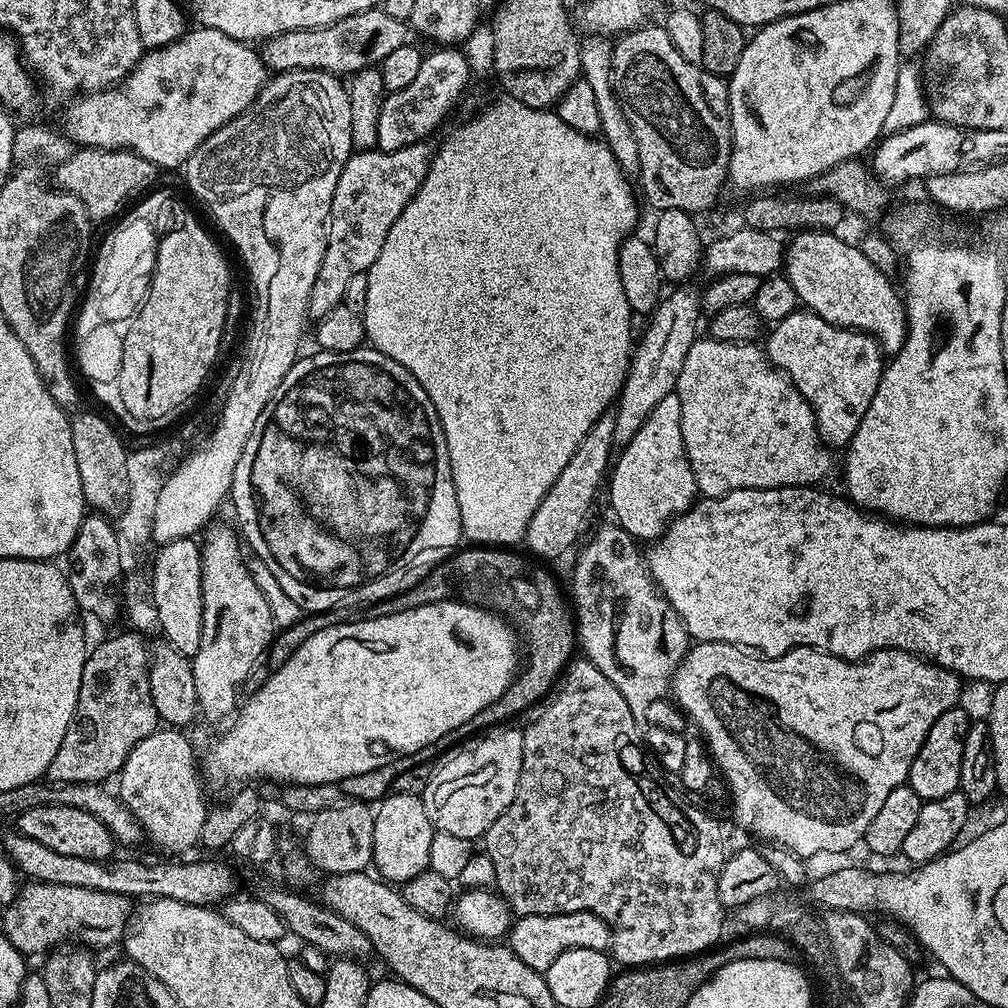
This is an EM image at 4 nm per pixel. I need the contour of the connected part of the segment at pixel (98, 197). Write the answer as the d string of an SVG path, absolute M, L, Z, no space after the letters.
M80 148L73 151L72 156L66 158L66 162L55 165L54 172L56 172L55 187L62 188L66 192L73 192L87 206L89 216L96 222L108 220L112 215L115 217L129 203L127 200L131 196L139 197L145 190L151 189L153 187L153 185L151 186L152 179L158 175L156 165L138 154L128 151L127 148Z

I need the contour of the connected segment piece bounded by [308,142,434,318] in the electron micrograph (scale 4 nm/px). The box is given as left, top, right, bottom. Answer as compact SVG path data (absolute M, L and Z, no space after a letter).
M421 142L393 152L353 151L349 156L346 166L342 166L342 178L338 178L338 186L334 186L326 254L314 290L310 290L309 317L319 318L341 307L350 278L367 272L374 258L382 254L382 242L386 242L390 226L398 222L398 214L406 210L410 198L426 178L434 155L433 145L430 145Z

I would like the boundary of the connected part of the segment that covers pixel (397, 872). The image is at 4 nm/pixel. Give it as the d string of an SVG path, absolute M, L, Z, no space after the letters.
M397 792L384 796L375 805L374 844L372 864L375 871L387 883L402 886L410 878L429 871L430 842L434 829L430 818L426 818L426 806L419 795L412 792Z

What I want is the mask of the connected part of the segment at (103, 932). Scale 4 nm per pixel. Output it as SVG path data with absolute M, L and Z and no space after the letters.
M39 882L25 885L2 912L2 935L25 957L43 957L65 942L79 942L92 950L108 948L111 944L119 945L129 931L134 916L133 901L129 897L106 894L102 890L86 890L82 886Z

